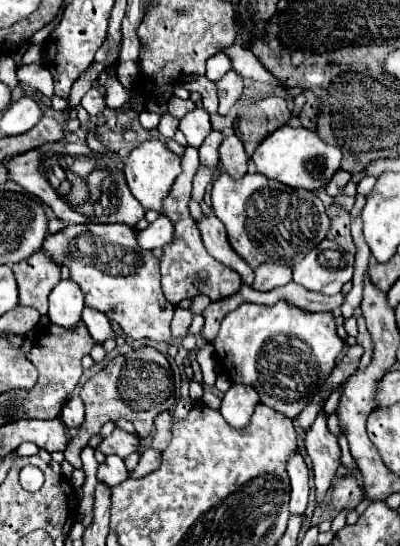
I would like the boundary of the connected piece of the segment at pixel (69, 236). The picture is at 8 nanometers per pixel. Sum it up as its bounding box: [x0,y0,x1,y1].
[42,224,174,342]

